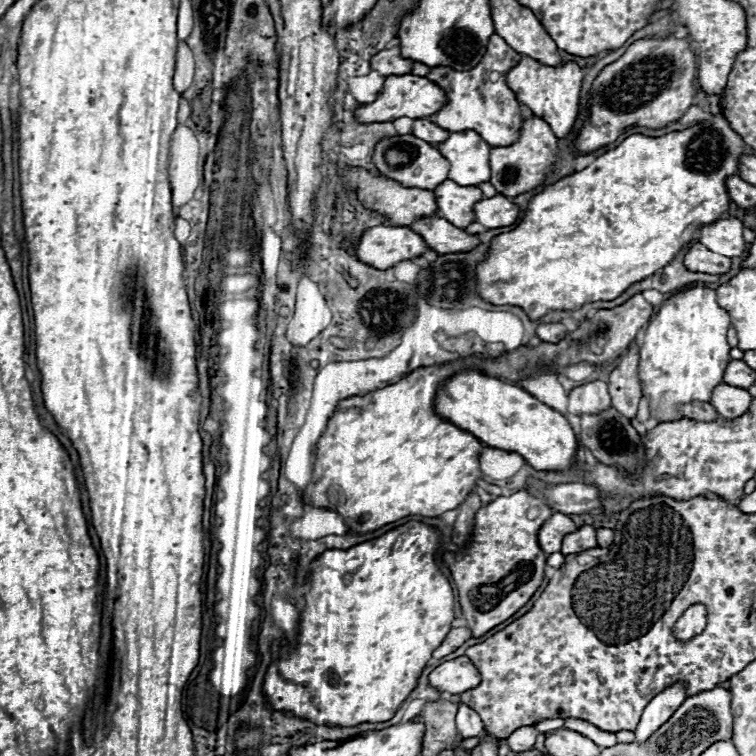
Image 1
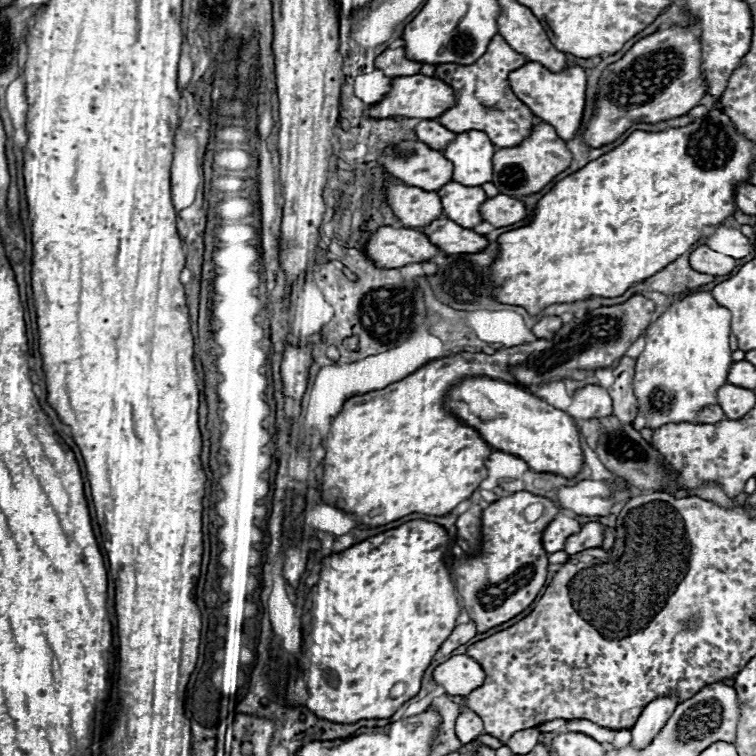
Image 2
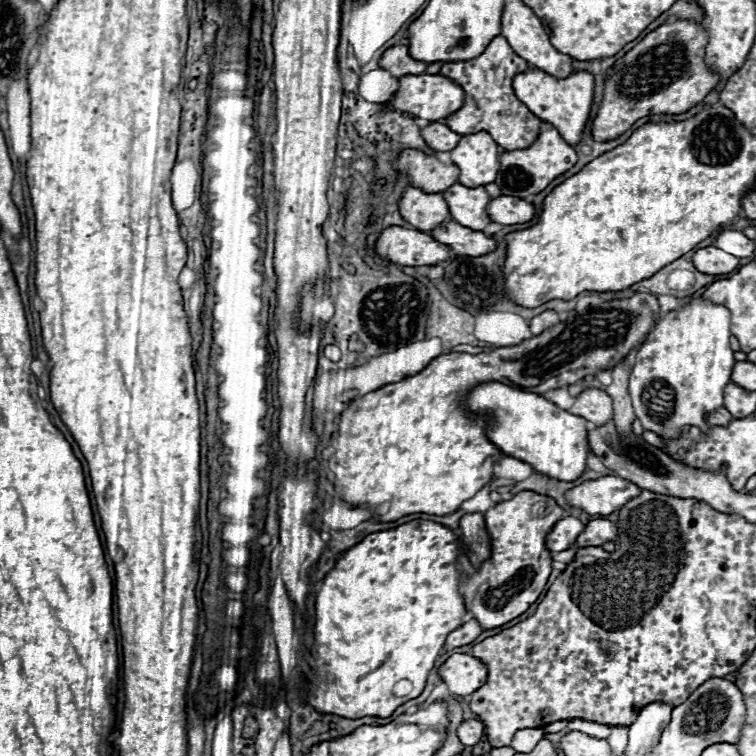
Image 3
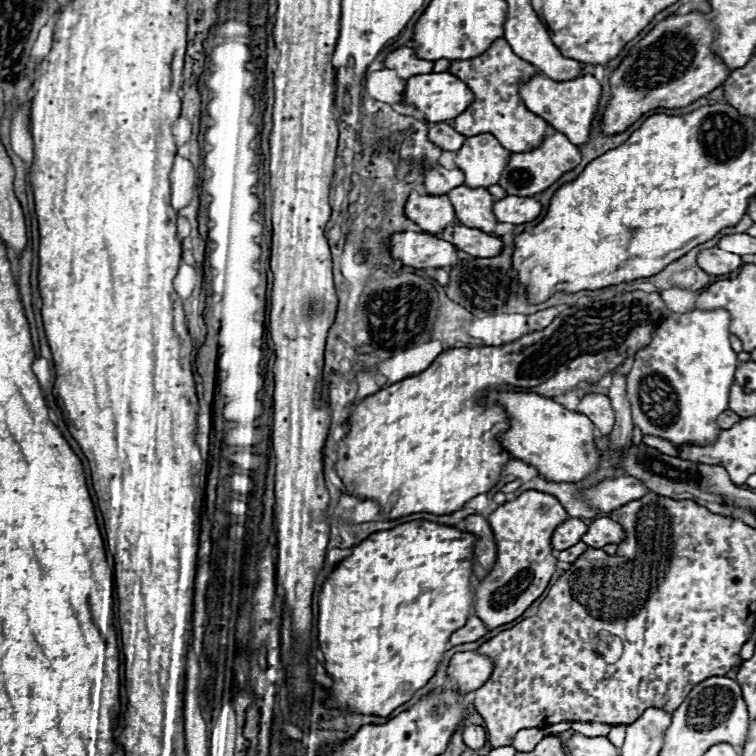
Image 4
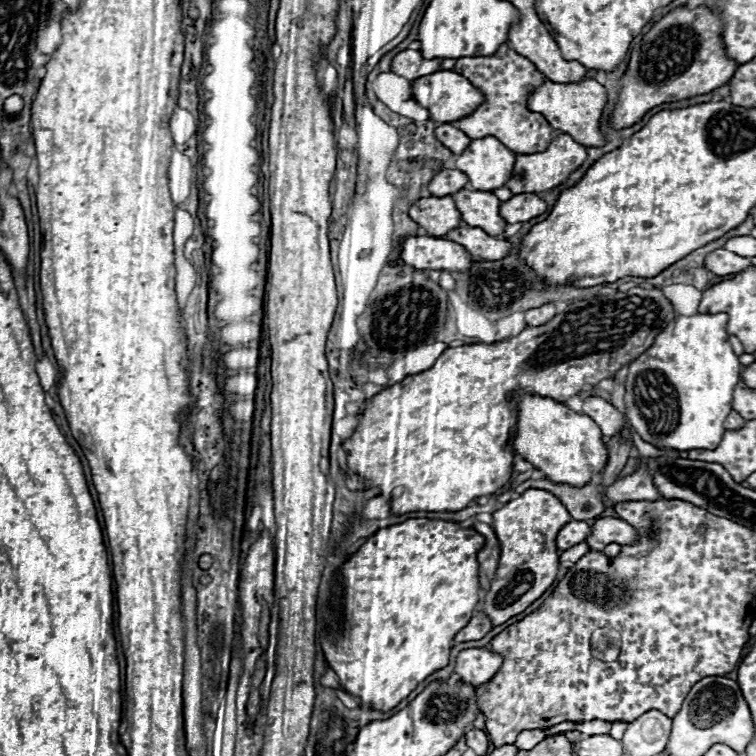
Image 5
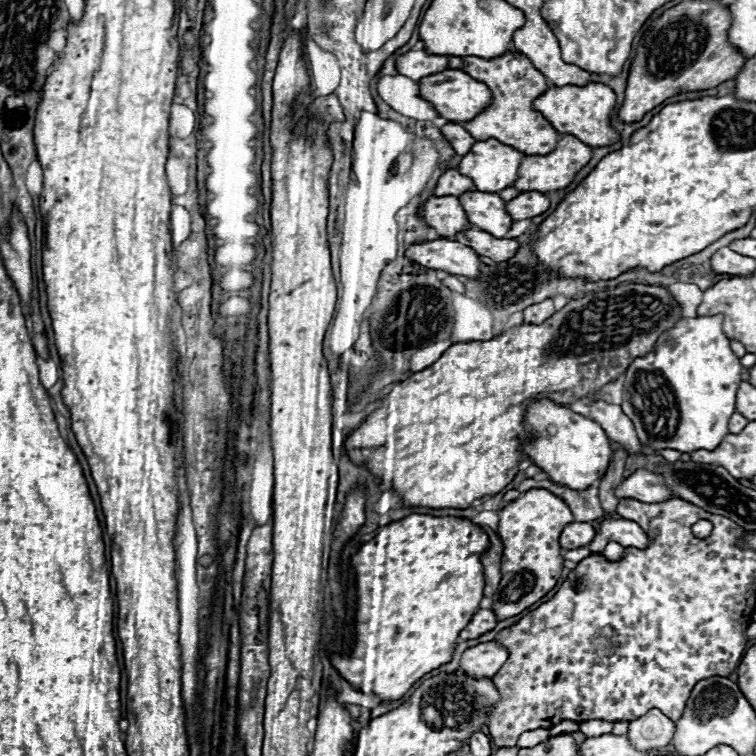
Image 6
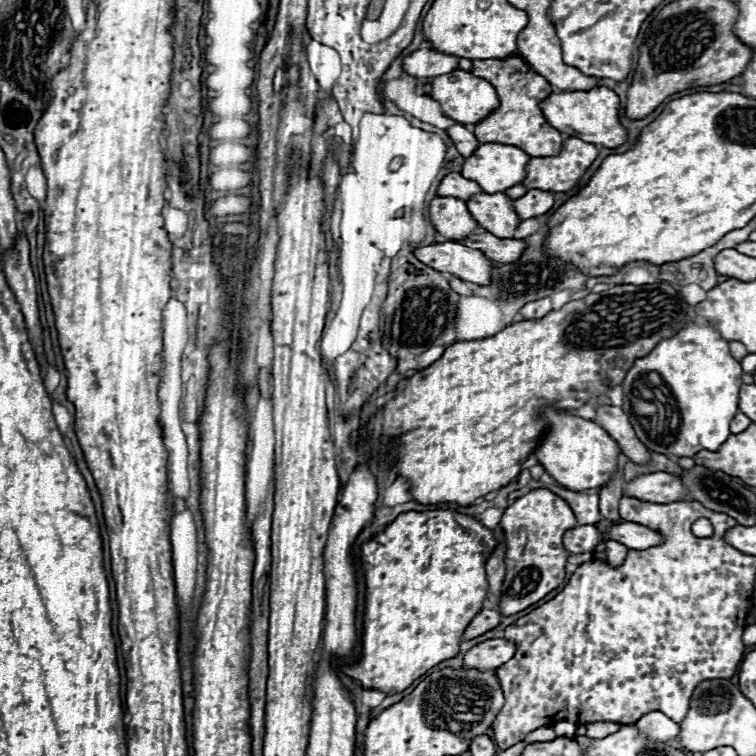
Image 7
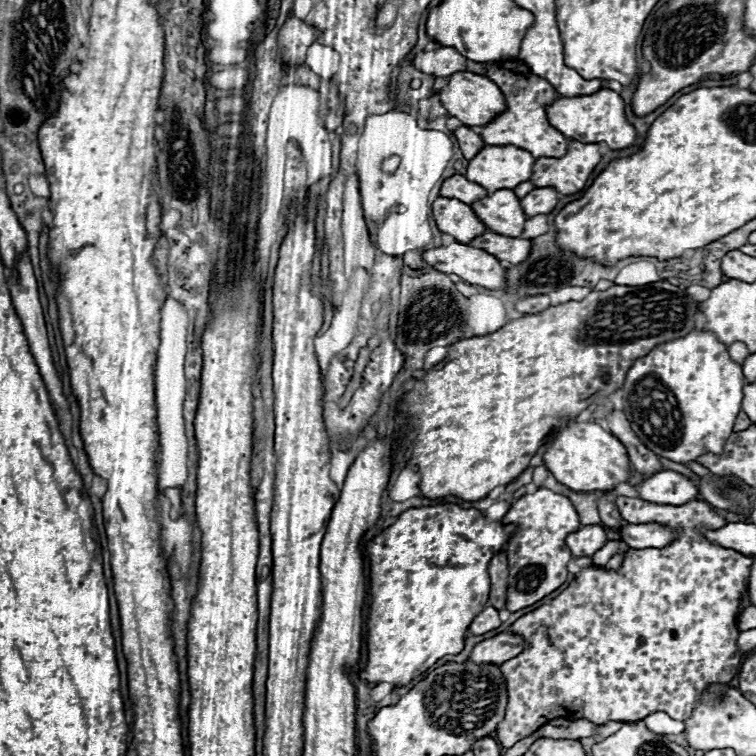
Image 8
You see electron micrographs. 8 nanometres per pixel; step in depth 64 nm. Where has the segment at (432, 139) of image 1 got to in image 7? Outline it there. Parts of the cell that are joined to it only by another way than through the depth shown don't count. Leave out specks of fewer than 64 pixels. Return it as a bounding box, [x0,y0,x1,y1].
[446,124,478,158]

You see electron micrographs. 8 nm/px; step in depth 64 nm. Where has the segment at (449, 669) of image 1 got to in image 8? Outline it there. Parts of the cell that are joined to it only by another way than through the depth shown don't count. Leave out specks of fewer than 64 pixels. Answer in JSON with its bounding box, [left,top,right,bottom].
[468,632,524,666]

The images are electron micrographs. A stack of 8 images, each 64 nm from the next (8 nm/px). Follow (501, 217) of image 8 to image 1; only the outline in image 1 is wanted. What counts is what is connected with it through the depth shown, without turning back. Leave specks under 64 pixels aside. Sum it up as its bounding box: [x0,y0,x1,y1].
[432,180,482,228]

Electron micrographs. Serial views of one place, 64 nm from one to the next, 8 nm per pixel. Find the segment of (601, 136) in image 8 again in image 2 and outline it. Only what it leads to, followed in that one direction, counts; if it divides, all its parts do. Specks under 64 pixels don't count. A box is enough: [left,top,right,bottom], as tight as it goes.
[508,62,586,140]

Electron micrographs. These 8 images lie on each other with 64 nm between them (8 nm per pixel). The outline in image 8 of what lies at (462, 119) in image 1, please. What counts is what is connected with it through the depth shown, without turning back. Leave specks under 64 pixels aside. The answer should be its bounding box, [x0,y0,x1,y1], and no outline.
[482,60,568,158]

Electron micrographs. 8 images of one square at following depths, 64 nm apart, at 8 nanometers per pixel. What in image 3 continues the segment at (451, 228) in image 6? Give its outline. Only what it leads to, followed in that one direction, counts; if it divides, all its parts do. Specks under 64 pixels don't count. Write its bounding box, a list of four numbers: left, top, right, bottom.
[398,186,450,232]

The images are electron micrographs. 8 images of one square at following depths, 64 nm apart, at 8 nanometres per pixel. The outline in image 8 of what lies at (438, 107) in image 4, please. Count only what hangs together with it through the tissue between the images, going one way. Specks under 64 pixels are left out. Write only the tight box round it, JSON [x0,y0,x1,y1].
[438,72,506,126]

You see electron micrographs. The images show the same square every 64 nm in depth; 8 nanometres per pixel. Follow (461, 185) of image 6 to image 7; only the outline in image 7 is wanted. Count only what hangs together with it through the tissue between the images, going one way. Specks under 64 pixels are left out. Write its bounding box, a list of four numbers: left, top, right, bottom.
[438,172,480,200]

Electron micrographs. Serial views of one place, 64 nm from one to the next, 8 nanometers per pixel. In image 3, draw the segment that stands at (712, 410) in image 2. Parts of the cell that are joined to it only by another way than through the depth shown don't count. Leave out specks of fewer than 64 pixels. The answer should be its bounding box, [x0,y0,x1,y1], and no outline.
[706,408,732,426]

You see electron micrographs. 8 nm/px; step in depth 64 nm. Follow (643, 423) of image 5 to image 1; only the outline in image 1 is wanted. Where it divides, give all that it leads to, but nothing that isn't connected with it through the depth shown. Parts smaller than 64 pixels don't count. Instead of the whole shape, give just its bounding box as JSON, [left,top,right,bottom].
[640,288,730,422]

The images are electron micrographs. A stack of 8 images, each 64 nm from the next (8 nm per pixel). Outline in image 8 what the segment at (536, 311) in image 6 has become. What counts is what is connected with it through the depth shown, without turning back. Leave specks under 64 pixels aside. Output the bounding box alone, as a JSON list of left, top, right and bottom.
[516,296,550,314]

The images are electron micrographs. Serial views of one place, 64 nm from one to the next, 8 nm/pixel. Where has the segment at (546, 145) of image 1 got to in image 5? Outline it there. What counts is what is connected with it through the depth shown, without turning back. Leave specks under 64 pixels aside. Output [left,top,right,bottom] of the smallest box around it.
[506,134,586,194]

